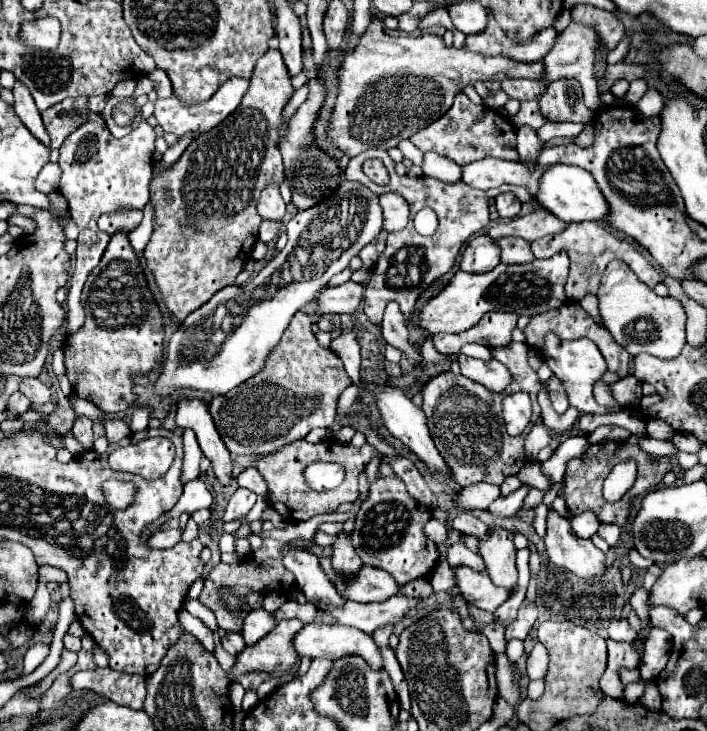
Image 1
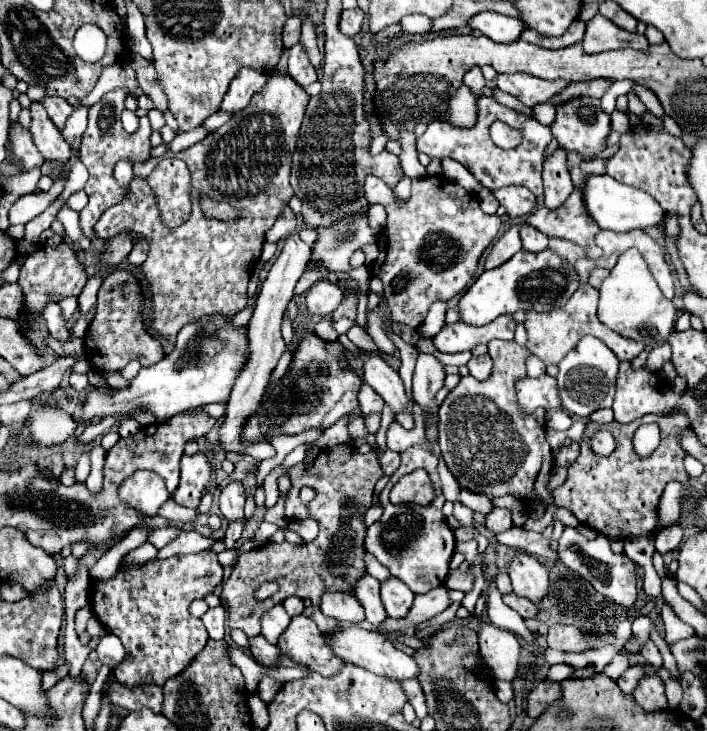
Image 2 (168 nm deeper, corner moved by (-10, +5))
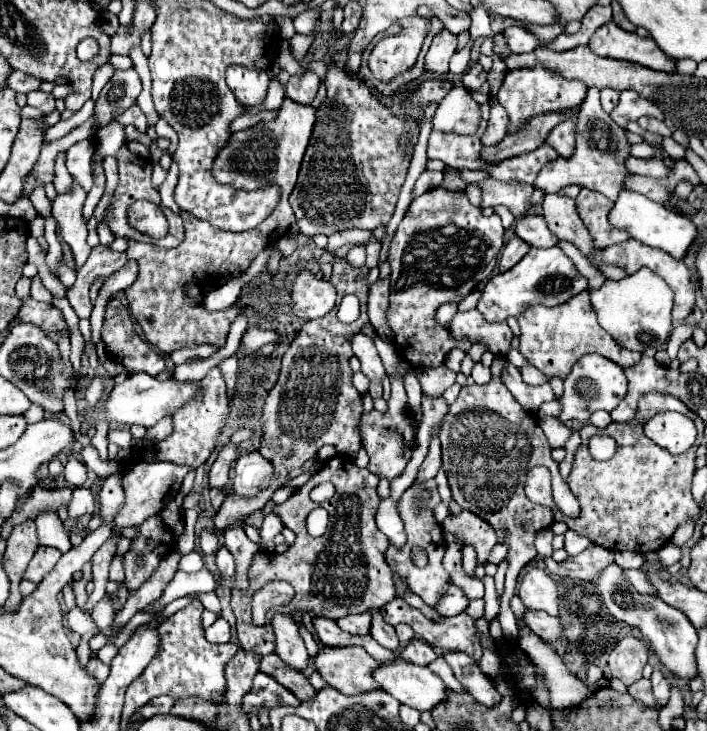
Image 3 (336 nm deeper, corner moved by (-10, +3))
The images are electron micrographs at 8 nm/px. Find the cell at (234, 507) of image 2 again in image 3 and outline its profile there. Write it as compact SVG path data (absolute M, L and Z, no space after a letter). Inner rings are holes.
M233 523L233 527L227 531L223 531L223 539L225 539L225 547L233 553L235 561L237 561L237 569L235 569L235 583L233 587L245 589L247 587L247 567L249 561L253 557L253 553L259 551L259 545L255 545L243 531L243 523Z

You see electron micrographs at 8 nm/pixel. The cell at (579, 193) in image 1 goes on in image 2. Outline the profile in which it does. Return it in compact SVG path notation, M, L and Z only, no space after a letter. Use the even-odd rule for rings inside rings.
M589 175L587 183L583 185L585 193L585 205L591 217L597 221L601 229L611 229L619 233L627 233L633 229L647 229L647 227L657 227L663 223L665 213L659 203L655 203L649 193L643 189L635 189L631 185L619 183L609 175Z

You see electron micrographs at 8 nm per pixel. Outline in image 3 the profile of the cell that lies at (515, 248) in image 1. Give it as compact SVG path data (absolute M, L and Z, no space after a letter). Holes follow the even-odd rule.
M533 213L517 219L515 233L531 247L547 249L547 247L553 247L559 243L559 239L555 239L555 235L551 235L551 231L547 231L545 219L541 215L533 215Z

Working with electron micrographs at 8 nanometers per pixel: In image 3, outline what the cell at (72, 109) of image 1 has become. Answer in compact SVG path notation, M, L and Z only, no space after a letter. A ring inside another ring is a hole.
M31 91L27 93L27 105L43 111L43 115L49 115L51 111L55 111L55 99L49 93L43 91Z

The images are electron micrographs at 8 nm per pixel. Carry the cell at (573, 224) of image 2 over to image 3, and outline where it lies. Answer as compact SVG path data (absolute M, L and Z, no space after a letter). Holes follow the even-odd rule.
M581 189L581 193L577 195L577 213L593 237L595 249L609 247L629 239L627 233L609 225L607 221L609 209L611 209L611 201L605 195L599 195L599 191Z

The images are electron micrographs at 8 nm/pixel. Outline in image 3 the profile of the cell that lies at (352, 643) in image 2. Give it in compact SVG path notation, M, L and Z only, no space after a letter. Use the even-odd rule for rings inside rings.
M403 659L379 663L373 679L397 701L417 711L431 711L437 703L447 699L445 683L429 667Z

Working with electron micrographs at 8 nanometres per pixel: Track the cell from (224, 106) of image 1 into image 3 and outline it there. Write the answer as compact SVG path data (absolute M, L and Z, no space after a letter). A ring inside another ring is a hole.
M241 65L227 69L227 85L233 91L235 99L245 105L259 105L267 95L269 81L269 75L263 71L253 71Z

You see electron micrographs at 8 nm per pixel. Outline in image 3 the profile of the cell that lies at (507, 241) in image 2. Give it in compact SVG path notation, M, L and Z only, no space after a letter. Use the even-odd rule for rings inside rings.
M513 235L505 243L505 247L501 249L501 255L499 255L499 273L505 273L515 263L519 263L527 251L529 251L529 245L523 243L523 239L519 239L517 235Z

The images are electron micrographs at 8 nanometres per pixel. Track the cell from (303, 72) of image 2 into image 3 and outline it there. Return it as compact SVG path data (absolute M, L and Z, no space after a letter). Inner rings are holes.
M303 69L301 75L291 75L285 91L287 91L289 99L309 105L317 93L319 83L321 83L321 79L311 69Z

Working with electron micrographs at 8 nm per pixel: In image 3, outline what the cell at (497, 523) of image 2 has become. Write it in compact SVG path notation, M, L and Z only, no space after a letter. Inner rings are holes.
M461 511L459 515L447 517L443 521L443 529L453 533L457 541L461 541L465 545L473 545L477 551L477 563L481 563L481 565L487 561L491 549L497 543L495 529L471 511Z

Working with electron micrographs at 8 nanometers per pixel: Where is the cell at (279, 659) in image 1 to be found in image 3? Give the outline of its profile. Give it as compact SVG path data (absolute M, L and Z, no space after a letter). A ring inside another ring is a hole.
M319 645L319 651L315 657L311 657L311 661L315 663L325 683L343 695L359 695L379 687L371 677L379 661L369 657L363 647Z

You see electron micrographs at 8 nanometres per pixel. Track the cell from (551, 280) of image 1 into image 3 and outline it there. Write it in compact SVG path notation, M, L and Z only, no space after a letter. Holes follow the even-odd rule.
M561 247L551 249L529 249L529 253L509 271L495 275L485 283L481 289L481 299L477 303L477 311L481 311L483 319L489 323L493 321L507 321L509 317L517 317L525 307L531 305L545 305L557 307L563 305L573 295L587 289L587 279L575 269L573 261L563 253Z

